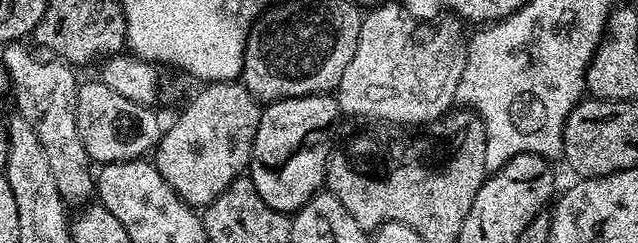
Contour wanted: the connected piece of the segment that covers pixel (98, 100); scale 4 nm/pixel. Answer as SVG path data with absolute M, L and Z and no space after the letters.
M100 79L83 80L76 95L76 127L80 131L80 143L84 143L84 151L91 162L104 166L145 158L164 132L164 125L158 122L154 111L151 106L124 99L124 95L112 91L112 87Z

